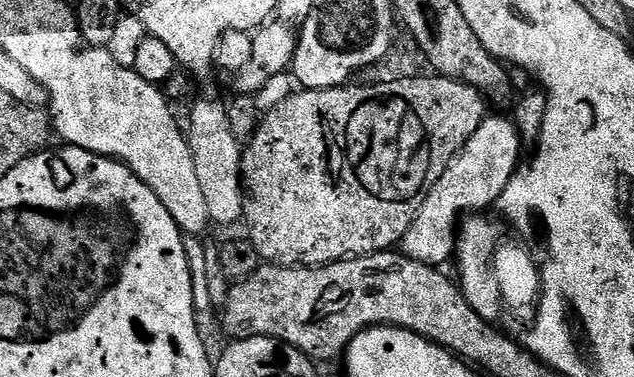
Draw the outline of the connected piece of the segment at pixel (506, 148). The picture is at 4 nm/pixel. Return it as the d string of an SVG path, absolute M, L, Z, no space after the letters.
M485 116L478 131L466 139L464 146L456 152L456 158L446 171L442 171L442 179L430 187L422 207L418 207L418 215L414 215L414 223L410 223L404 233L404 256L418 263L444 267L447 261L449 264L453 260L462 218L477 211L488 211L491 205L493 208L499 202L502 191L506 191L506 183L510 183L522 164L520 132L515 121L504 117Z

